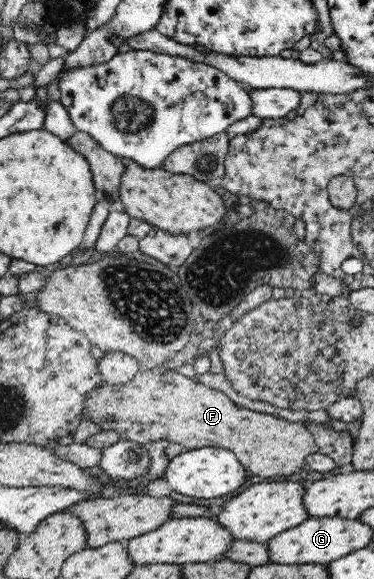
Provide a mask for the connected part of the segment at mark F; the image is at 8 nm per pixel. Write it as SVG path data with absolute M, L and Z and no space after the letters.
M154 369L141 370L131 382L124 385L110 385L104 383L102 387L90 390L84 400L85 418L93 418L102 429L114 430L123 438L130 441L154 443L159 440L169 440L180 444L185 450L200 449L212 446L231 450L236 454L239 462L251 476L271 478L271 476L289 476L295 474L305 466L308 456L321 453L319 445L308 429L308 423L303 421L290 422L267 413L259 413L233 403L223 391L199 383L177 373Z

